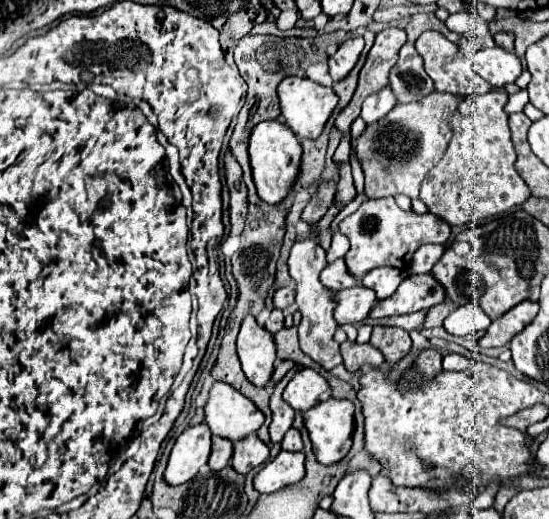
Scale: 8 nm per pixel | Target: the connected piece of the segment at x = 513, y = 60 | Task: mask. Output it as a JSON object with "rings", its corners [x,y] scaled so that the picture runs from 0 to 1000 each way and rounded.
{"rings":[[[911,91],[878,94],[863,106],[863,137],[882,148],[896,168],[914,171],[936,160],[951,141],[951,121],[936,102],[914,98]]]}

